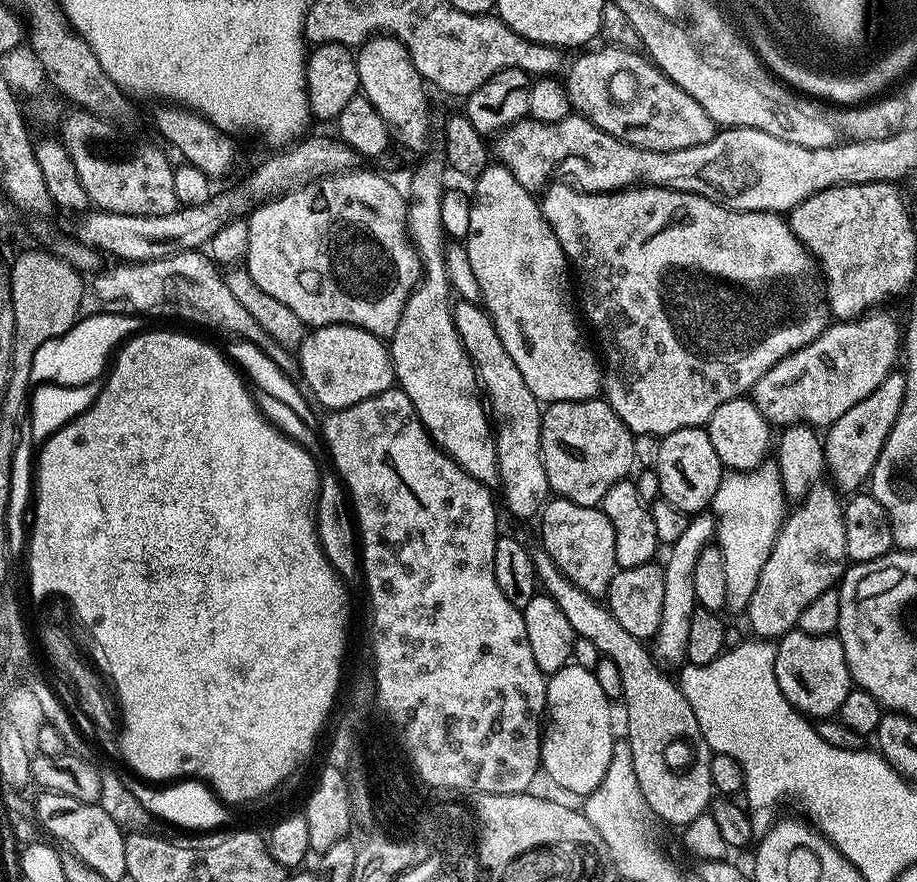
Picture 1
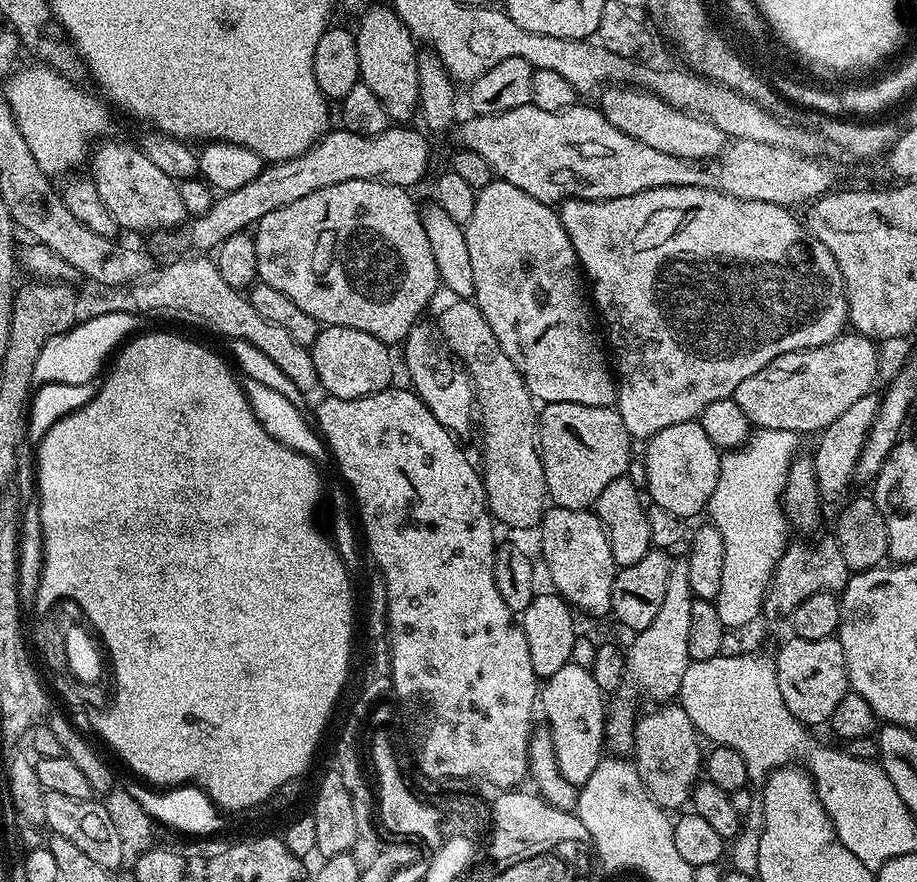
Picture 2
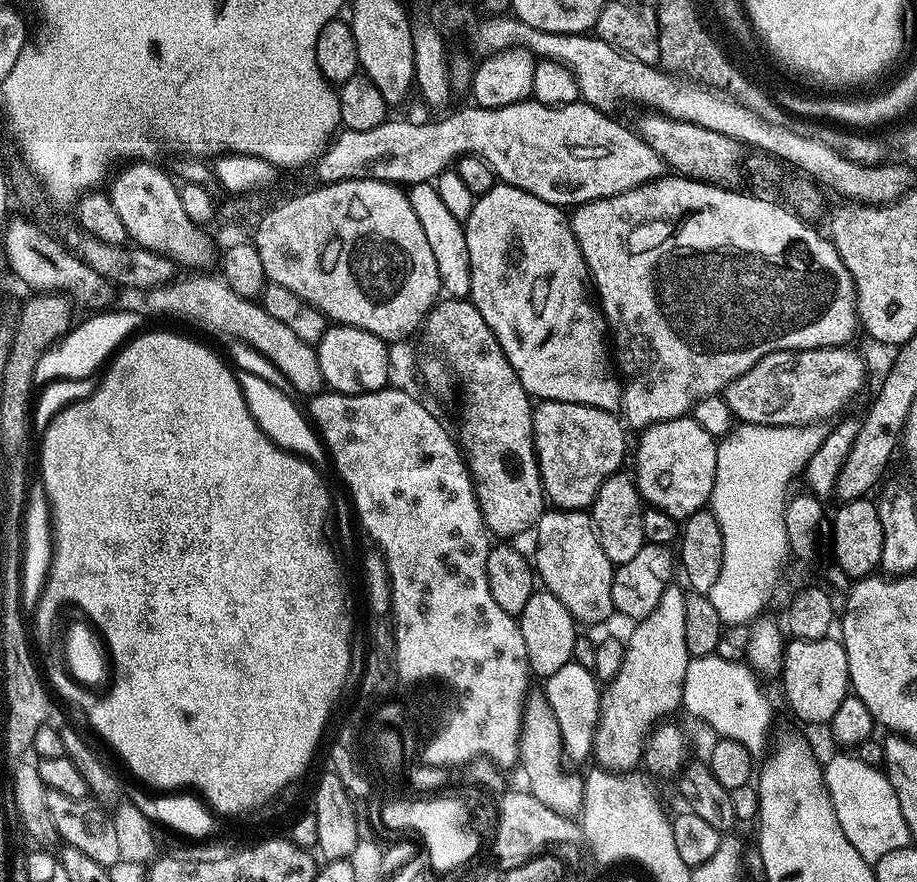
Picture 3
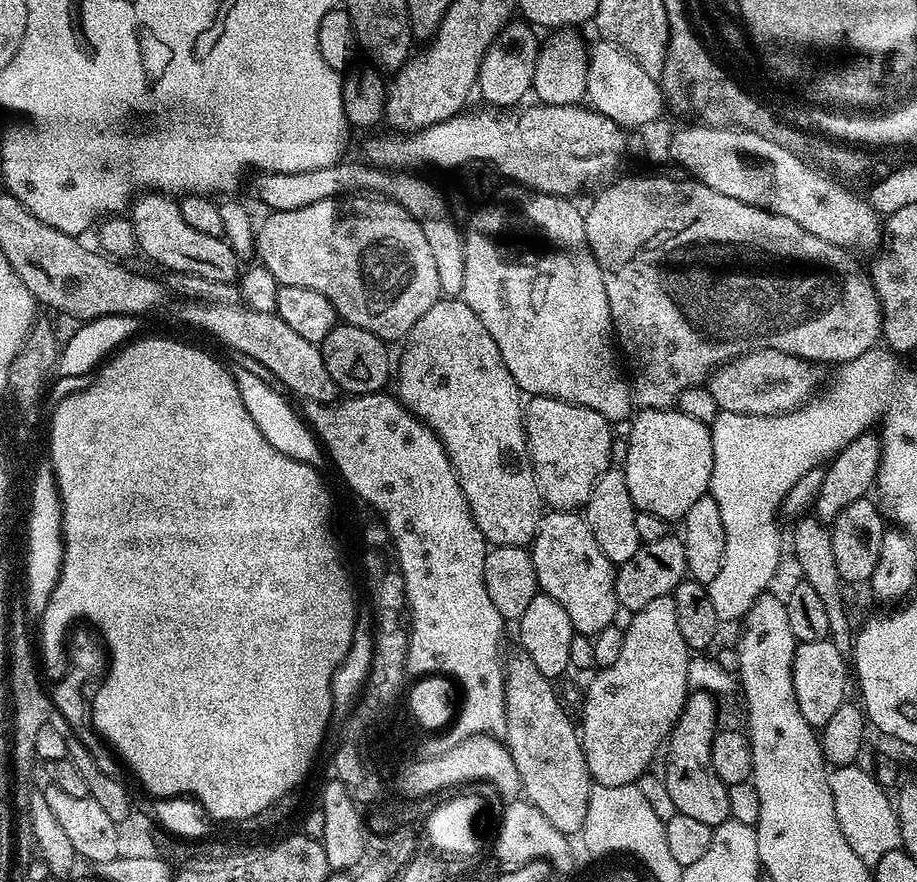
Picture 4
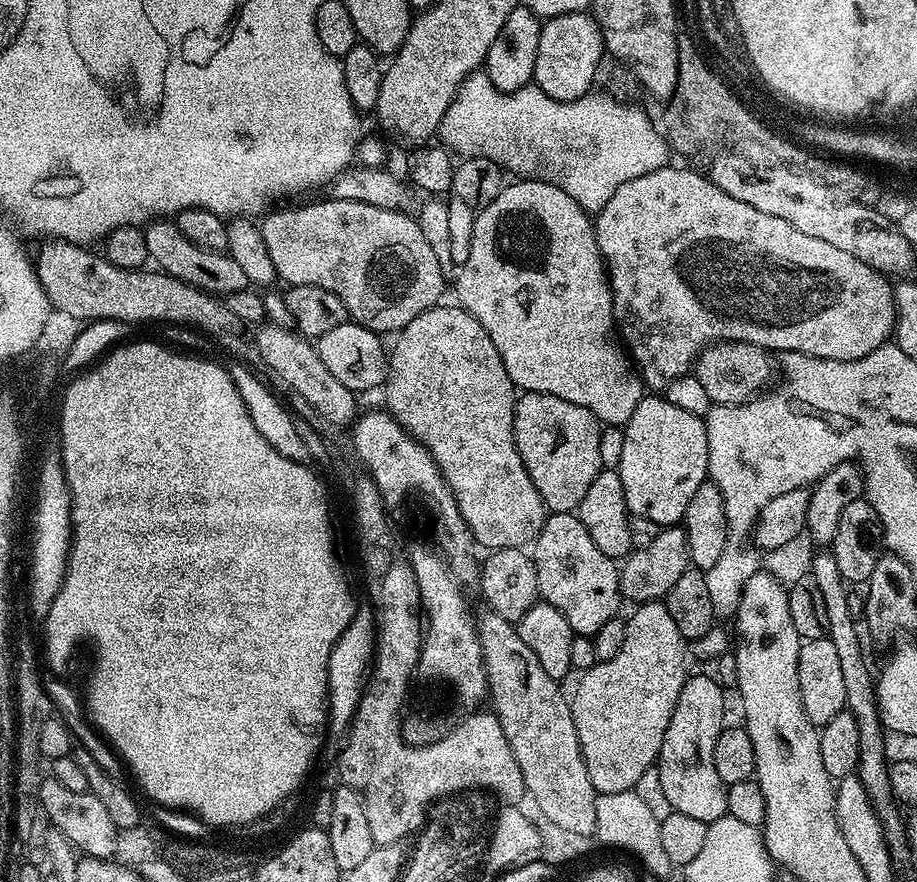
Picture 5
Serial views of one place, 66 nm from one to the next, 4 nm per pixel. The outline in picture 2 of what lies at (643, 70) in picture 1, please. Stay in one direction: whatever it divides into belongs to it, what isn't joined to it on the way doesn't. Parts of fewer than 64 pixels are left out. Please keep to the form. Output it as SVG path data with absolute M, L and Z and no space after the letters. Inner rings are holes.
M608 86L603 89L604 97L598 101L598 107L618 130L646 142L653 150L662 150L662 154L672 154L693 162L707 162L720 155L726 147L726 137L718 126L714 126L703 116L694 116L681 108L671 108L666 101L651 92L635 86Z

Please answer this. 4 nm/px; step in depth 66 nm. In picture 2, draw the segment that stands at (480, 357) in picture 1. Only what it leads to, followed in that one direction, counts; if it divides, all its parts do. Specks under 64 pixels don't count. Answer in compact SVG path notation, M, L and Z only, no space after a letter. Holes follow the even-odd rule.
M456 298L451 302L453 304L446 305L440 312L438 332L446 341L451 355L467 368L473 381L478 382L478 428L484 431L482 479L488 510L499 523L501 520L508 528L535 529L544 518L548 496L548 487L544 481L544 464L540 461L538 447L538 408L535 408L537 405L522 374L514 366L514 362L510 362L506 350L498 346L498 338L494 338L494 330L490 330L490 322L486 322L478 305L471 299Z

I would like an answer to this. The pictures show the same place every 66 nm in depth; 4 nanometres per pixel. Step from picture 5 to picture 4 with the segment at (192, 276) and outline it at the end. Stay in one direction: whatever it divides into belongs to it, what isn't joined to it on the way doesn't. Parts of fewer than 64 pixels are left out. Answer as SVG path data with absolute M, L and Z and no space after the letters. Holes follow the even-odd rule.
M149 190L137 195L130 205L130 219L134 226L137 249L145 252L156 264L168 272L198 274L210 282L233 283L241 275L242 260L236 255L224 236L202 234L182 218L179 203L171 195Z

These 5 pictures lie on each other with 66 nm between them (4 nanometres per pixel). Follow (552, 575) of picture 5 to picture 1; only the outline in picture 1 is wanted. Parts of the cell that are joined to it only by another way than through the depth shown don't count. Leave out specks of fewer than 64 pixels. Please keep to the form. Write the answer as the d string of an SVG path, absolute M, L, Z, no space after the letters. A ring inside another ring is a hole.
M552 498L539 513L539 520L543 551L554 558L561 574L587 596L607 597L608 587L618 569L614 554L614 526L610 526L610 518L606 518L604 511L599 507L578 506L569 500Z

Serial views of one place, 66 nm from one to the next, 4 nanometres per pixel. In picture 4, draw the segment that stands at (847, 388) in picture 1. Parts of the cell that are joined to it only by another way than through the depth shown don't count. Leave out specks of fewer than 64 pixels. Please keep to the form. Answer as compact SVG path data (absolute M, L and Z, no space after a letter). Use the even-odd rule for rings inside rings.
M753 348L744 356L721 364L706 381L710 394L721 412L750 414L751 416L777 416L794 412L817 395L816 383L820 372L811 360L801 360L773 348Z

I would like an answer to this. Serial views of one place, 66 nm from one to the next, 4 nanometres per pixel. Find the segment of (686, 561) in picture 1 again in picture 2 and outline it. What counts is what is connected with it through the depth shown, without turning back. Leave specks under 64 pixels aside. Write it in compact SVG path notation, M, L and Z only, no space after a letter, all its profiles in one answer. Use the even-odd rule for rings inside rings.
M673 567L670 582L666 586L666 598L650 626L635 633L632 645L626 648L626 676L636 683L640 692L652 692L656 702L668 702L679 697L682 674L686 674L688 659L688 639L690 638L690 606L693 602L687 571L683 567Z

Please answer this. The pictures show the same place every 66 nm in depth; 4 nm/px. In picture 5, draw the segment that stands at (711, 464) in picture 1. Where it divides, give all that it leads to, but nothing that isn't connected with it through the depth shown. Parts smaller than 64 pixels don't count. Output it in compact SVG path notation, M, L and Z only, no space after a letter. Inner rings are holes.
M648 394L623 425L622 458L619 466L626 506L632 516L650 518L661 526L683 521L694 490L708 479L708 443L701 417L686 414L660 394Z

